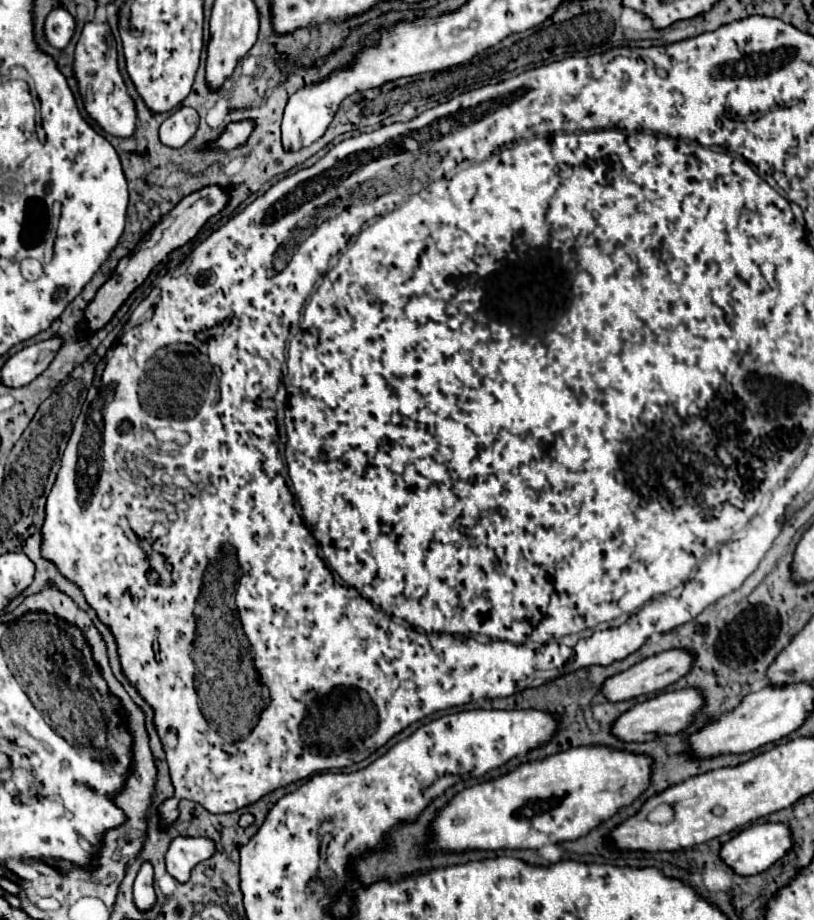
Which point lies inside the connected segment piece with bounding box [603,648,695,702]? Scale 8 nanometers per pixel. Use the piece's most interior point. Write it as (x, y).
(653, 674)

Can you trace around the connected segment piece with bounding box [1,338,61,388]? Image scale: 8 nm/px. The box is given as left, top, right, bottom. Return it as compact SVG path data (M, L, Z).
M51 338L45 342L25 346L17 354L13 354L1 368L1 384L9 388L21 388L29 384L43 370L47 370L59 346L61 346L59 338Z

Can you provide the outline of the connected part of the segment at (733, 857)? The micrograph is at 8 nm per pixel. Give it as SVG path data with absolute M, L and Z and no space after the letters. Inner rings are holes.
M763 822L763 824L753 824L749 828L745 828L737 836L733 836L729 842L725 842L723 848L721 848L721 858L737 874L741 874L741 876L753 876L753 874L759 874L759 872L765 872L767 868L771 868L793 846L795 846L793 832L789 830L787 824L783 824L783 822Z

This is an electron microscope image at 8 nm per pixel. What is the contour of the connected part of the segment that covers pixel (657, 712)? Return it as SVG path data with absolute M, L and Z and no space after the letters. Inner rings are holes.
M683 688L683 690L673 690L673 692L663 692L651 700L645 700L631 710L627 710L615 724L613 724L613 734L625 742L645 742L653 740L657 736L667 736L667 734L679 734L683 732L695 716L703 710L703 692L699 688Z

